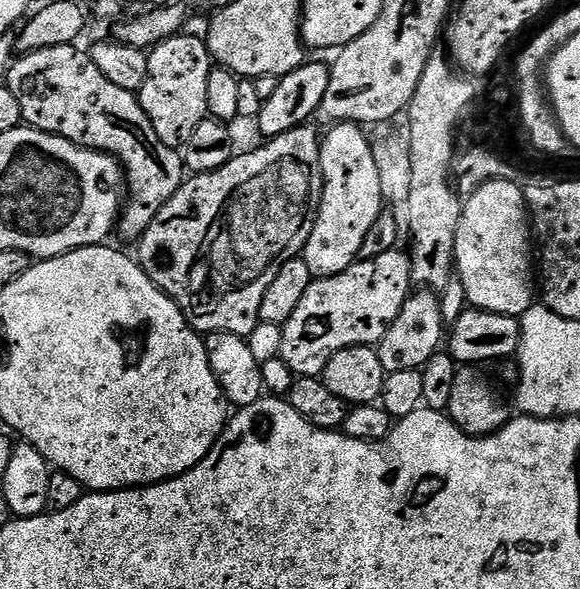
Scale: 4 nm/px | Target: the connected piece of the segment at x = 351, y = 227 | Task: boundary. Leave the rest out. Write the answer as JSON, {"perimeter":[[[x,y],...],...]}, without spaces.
{"perimeter":[[[339,122],[328,128],[331,129],[325,132],[319,146],[323,175],[319,217],[301,253],[301,259],[315,278],[336,276],[356,263],[369,230],[385,211],[381,192],[384,175],[378,172],[368,133],[350,122]]]}

